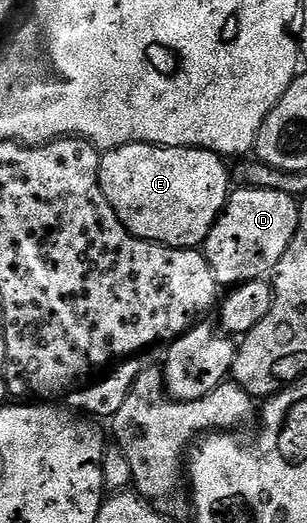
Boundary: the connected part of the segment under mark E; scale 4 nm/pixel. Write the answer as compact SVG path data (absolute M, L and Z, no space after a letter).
M130 143L102 152L99 180L109 205L113 205L113 213L117 213L129 234L166 247L199 249L206 244L233 190L232 172L227 172L223 163L226 163L224 156L203 151L200 147L159 147L156 143Z

